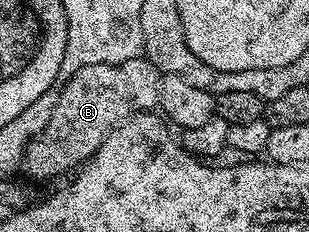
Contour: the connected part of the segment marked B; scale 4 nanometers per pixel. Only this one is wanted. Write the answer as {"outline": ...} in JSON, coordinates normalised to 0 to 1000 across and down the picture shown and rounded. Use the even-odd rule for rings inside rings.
{"outline":[[[443,246],[392,272],[333,272],[330,280],[278,280],[252,297],[220,336],[220,358],[194,392],[188,453],[136,573],[123,573],[91,616],[78,647],[71,737],[81,737],[113,780],[146,780],[155,763],[210,750],[214,724],[233,716],[249,690],[275,690],[298,677],[314,642],[343,608],[350,578],[424,513],[430,496],[479,487],[515,448],[518,345],[524,315],[476,246]]]}

